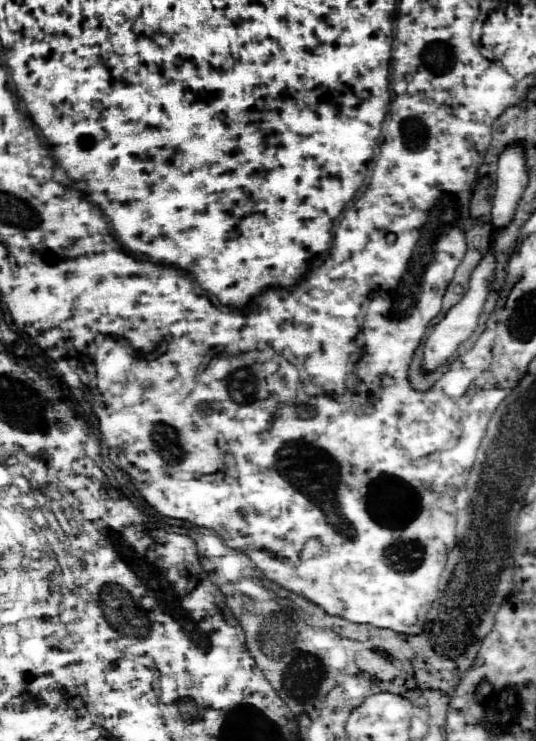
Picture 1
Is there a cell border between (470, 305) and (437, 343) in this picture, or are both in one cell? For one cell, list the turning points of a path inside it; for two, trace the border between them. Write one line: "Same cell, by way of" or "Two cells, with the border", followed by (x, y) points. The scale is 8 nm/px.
Same cell, by way of (451, 322)

